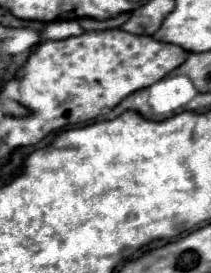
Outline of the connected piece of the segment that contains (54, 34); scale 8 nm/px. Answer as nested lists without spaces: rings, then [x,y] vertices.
[[[56,20],[46,24],[42,30],[42,40],[64,40],[80,34],[84,34],[84,28],[76,20]]]

